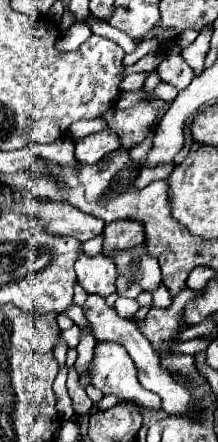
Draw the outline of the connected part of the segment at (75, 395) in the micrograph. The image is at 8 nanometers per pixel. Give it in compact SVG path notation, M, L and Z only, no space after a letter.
M70 368L70 374L68 374L68 394L72 398L72 406L74 406L74 412L76 416L84 416L84 414L90 414L92 410L92 400L88 398L88 394L82 390L82 386L78 386L78 382L74 382L76 374L74 374L74 368Z

